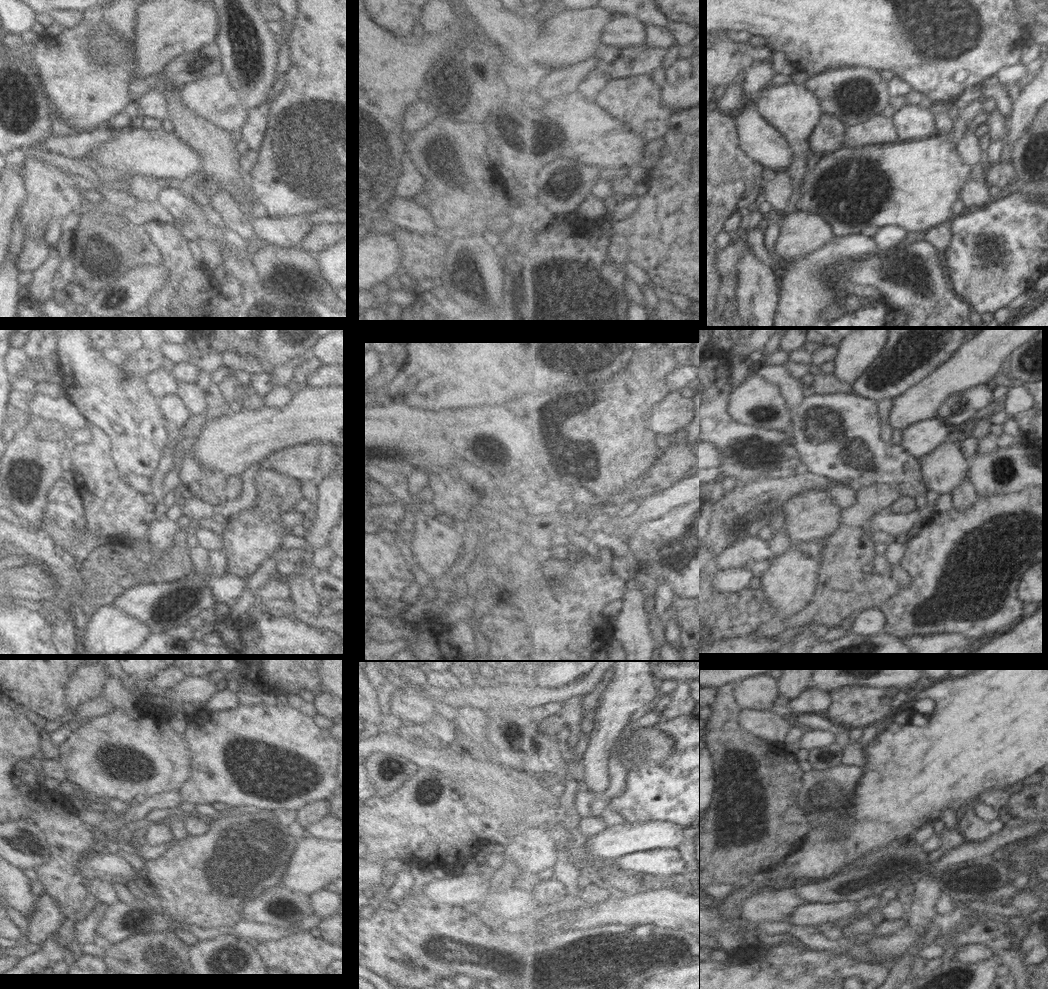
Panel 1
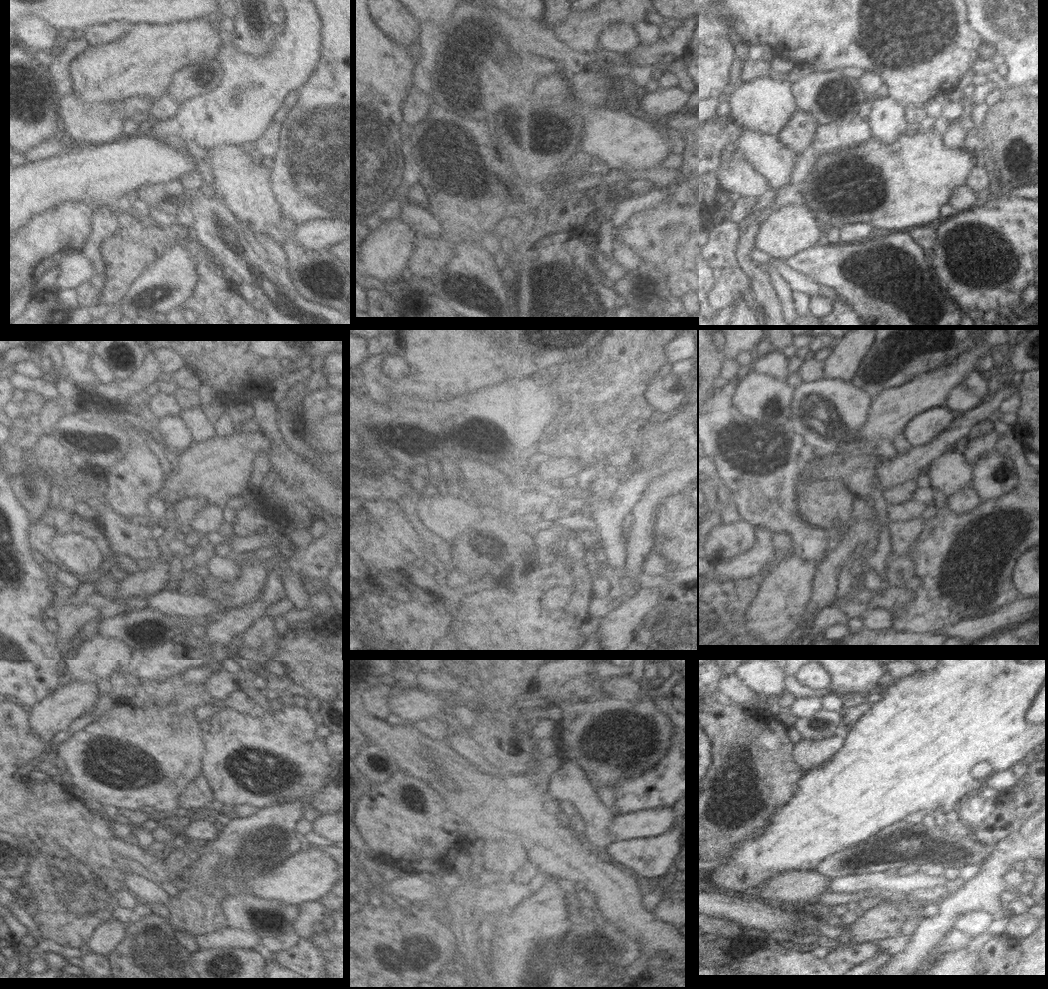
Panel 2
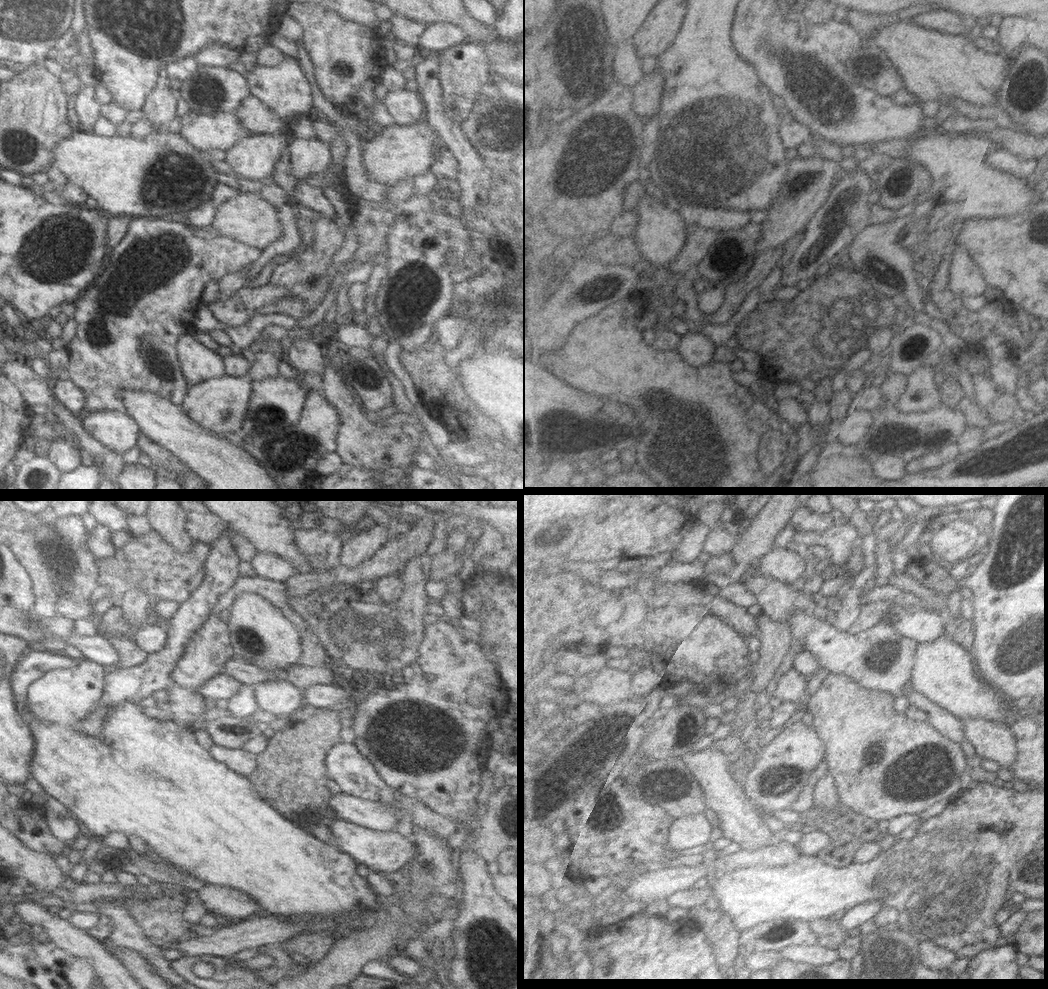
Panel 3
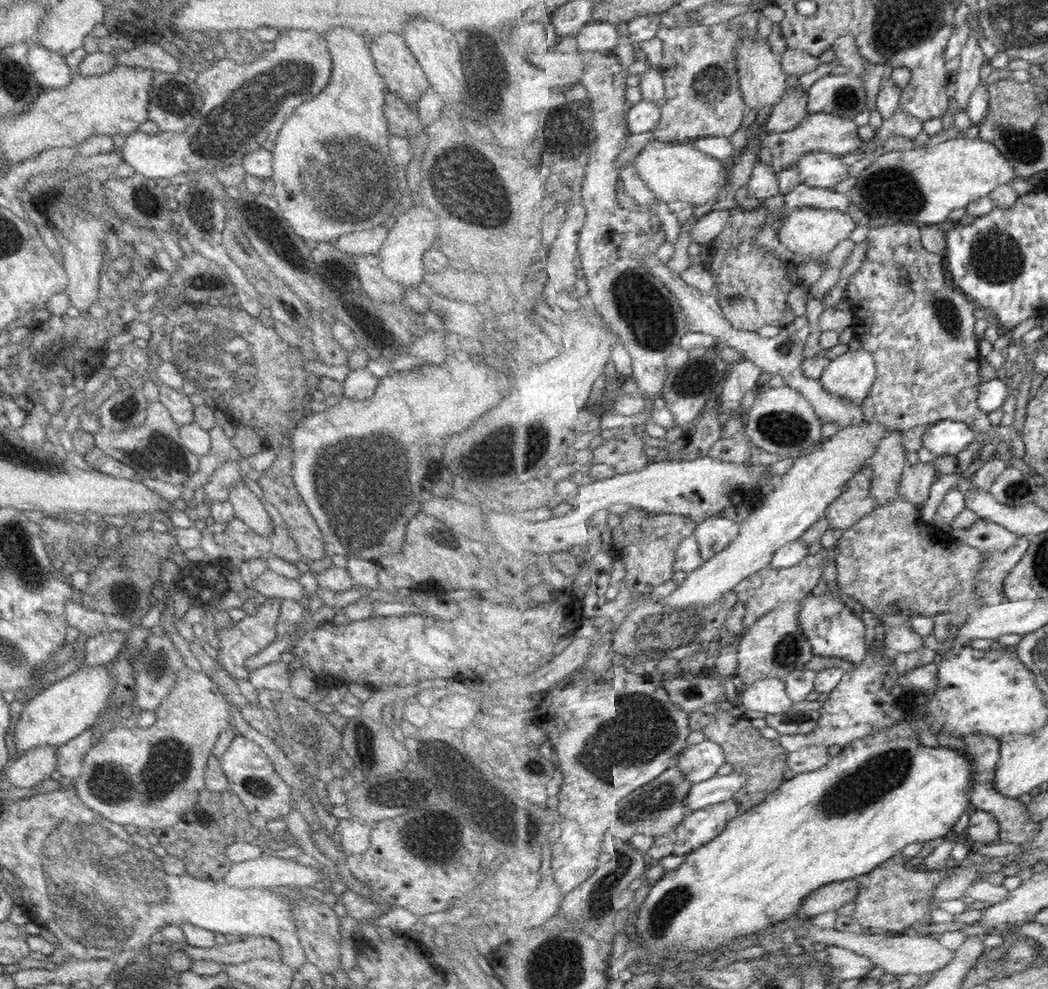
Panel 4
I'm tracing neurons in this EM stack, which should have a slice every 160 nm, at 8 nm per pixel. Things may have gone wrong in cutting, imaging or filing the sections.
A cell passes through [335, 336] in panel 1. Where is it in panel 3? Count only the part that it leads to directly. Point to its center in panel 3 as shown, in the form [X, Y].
[698, 350]

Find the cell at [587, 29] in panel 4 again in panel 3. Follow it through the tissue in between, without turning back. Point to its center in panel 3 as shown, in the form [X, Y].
[434, 38]

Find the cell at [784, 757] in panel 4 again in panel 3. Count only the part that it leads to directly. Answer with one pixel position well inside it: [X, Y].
[289, 776]

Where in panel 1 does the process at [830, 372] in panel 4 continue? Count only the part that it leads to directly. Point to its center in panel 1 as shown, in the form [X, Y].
[859, 350]

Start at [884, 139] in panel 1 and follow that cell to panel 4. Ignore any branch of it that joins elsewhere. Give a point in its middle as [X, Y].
[826, 133]

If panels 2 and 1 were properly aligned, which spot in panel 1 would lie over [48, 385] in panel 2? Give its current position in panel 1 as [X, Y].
[49, 369]

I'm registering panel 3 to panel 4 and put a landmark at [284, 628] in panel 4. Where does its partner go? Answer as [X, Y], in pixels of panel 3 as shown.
[754, 618]

